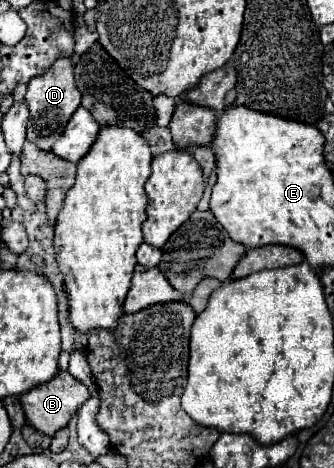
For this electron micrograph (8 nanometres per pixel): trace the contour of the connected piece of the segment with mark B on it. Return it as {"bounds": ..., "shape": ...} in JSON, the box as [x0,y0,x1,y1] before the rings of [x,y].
{"bounds":[20,372,90,436],"shape":[[[58,372],[50,382],[46,384],[40,384],[32,390],[28,390],[26,394],[20,396],[20,404],[22,404],[22,410],[26,414],[26,420],[42,434],[46,436],[54,436],[54,432],[58,432],[60,428],[64,428],[70,418],[74,416],[74,412],[88,400],[90,392],[88,388],[78,382],[72,374],[68,372]]]}

